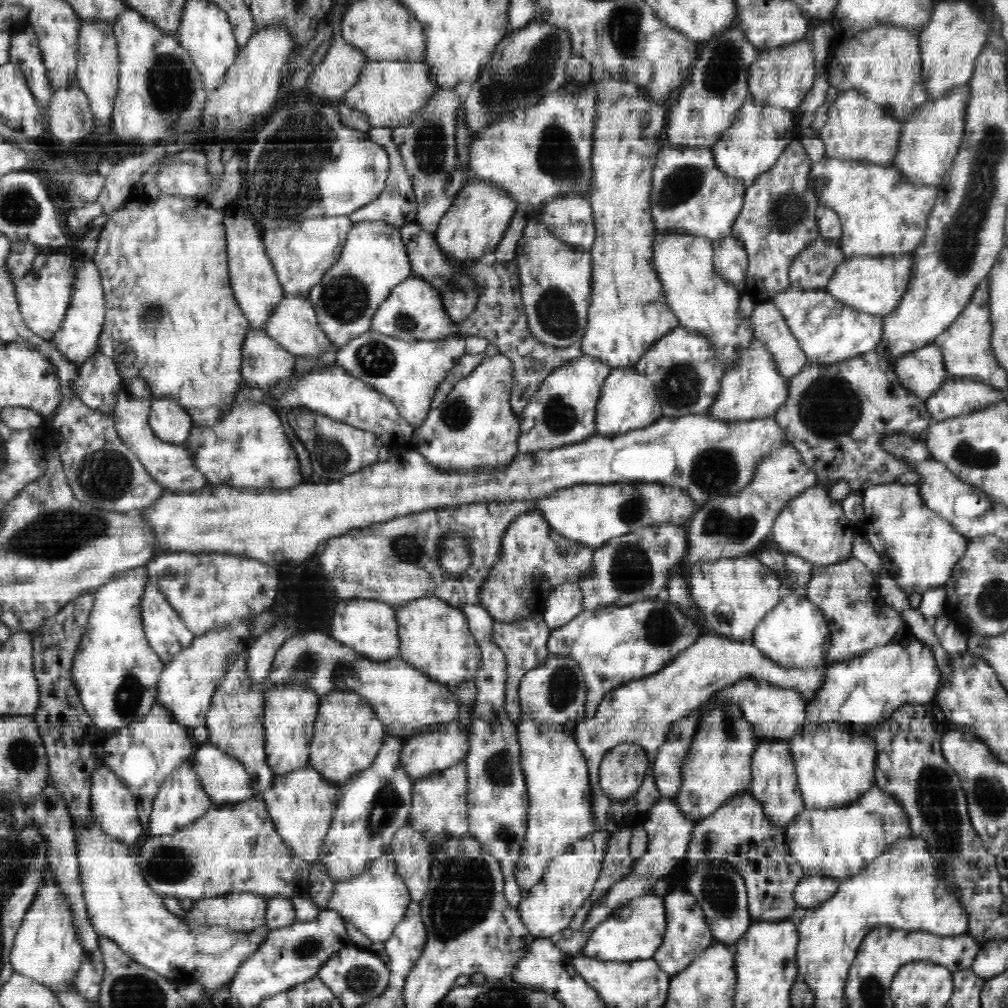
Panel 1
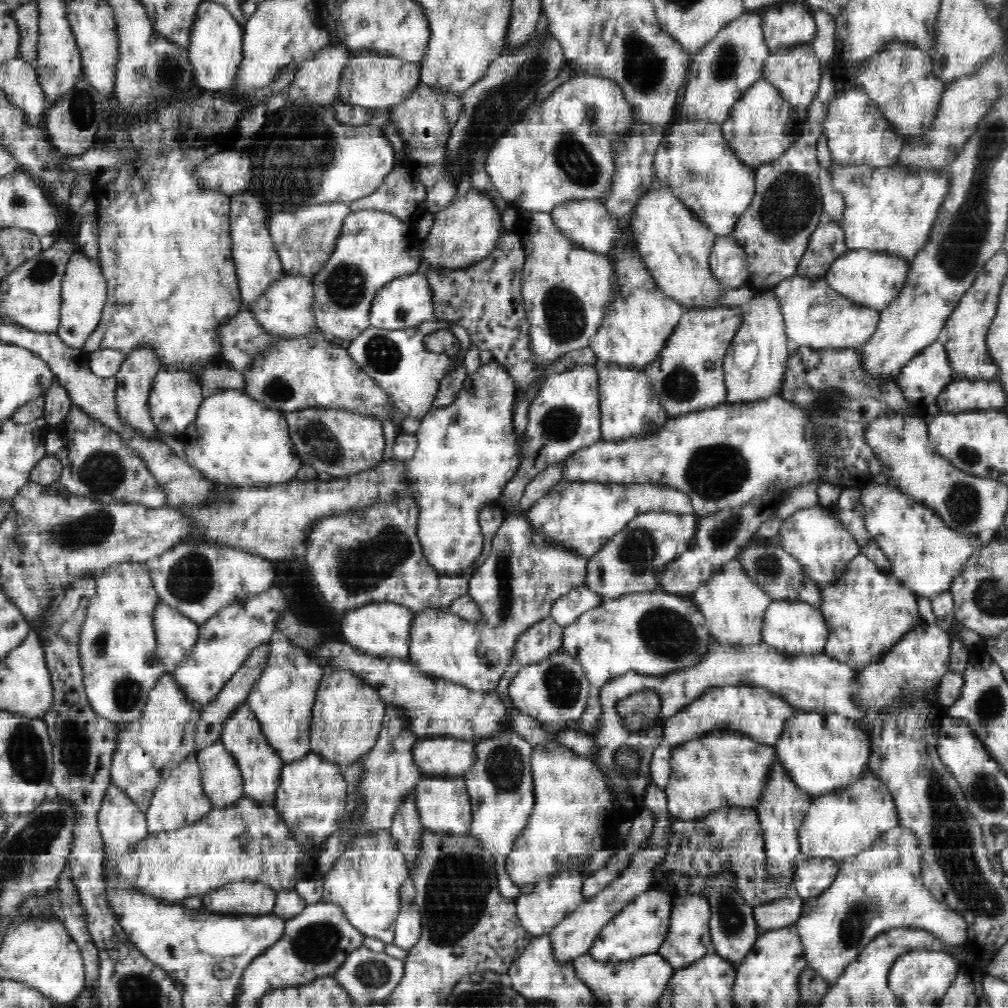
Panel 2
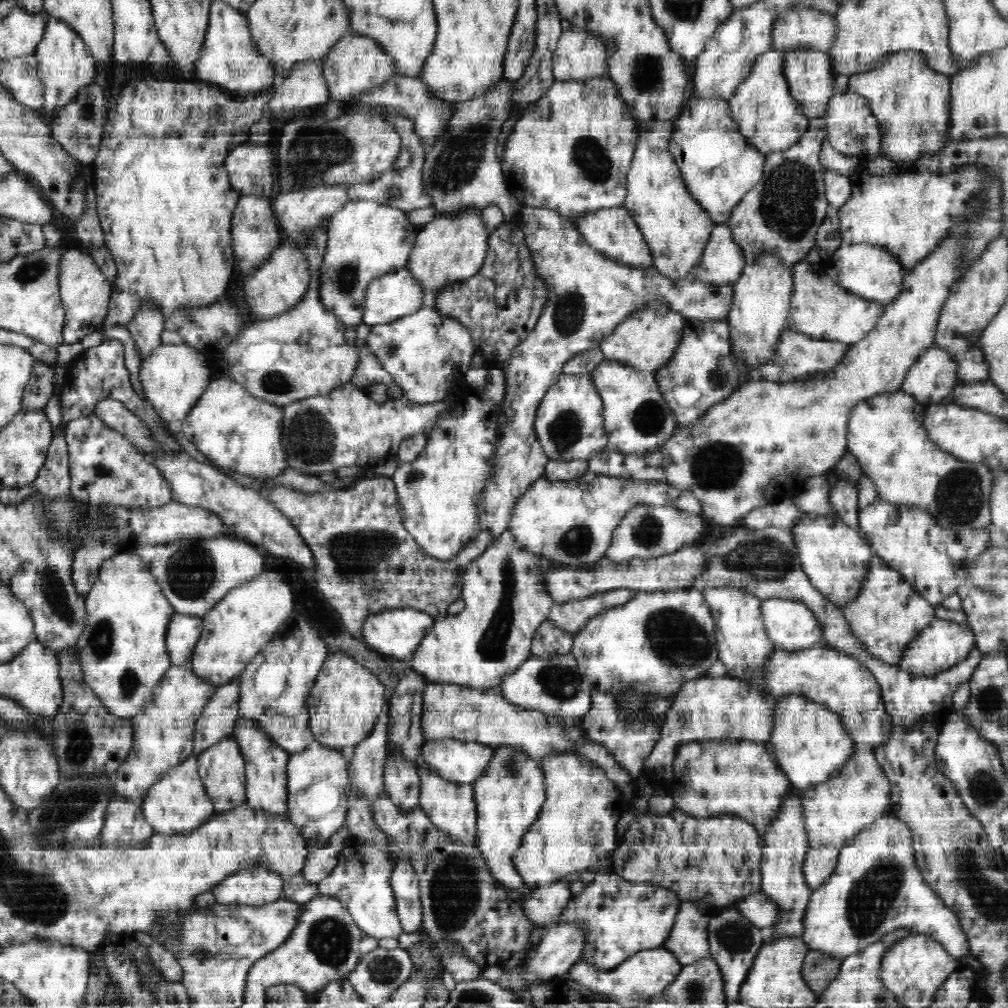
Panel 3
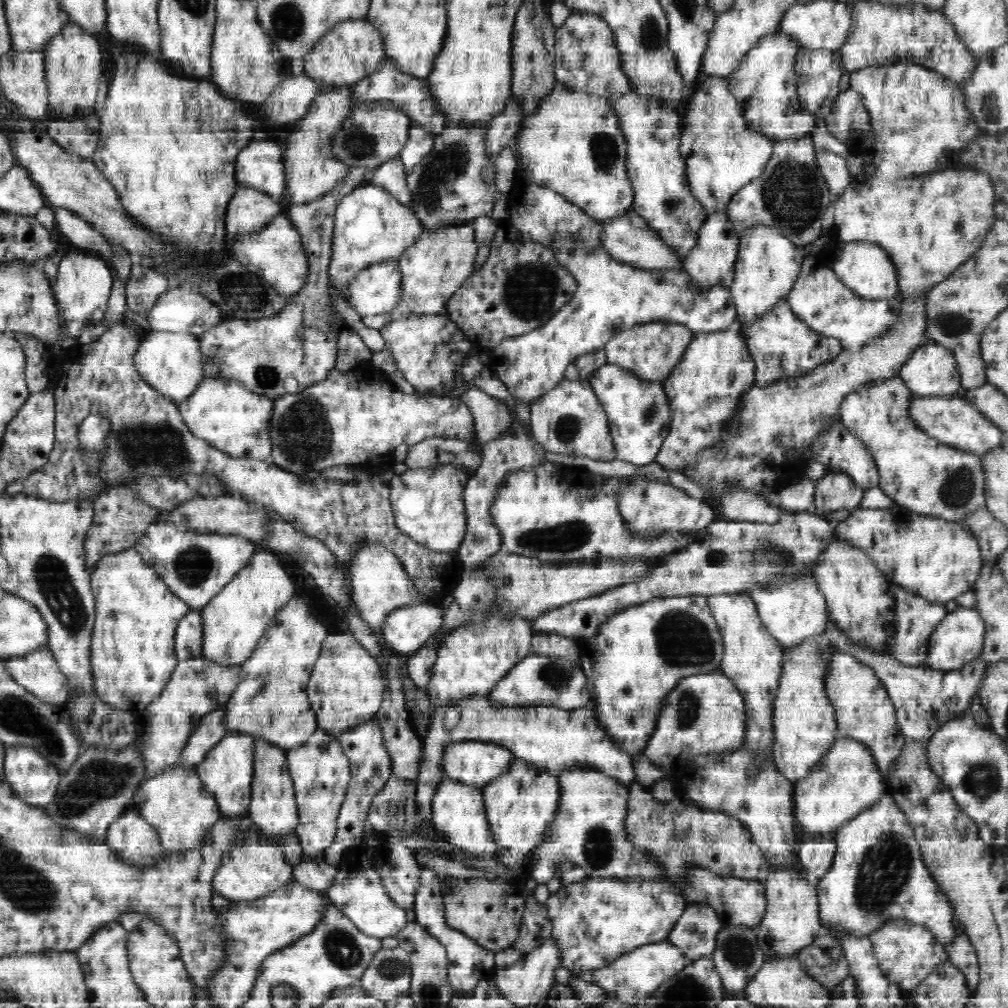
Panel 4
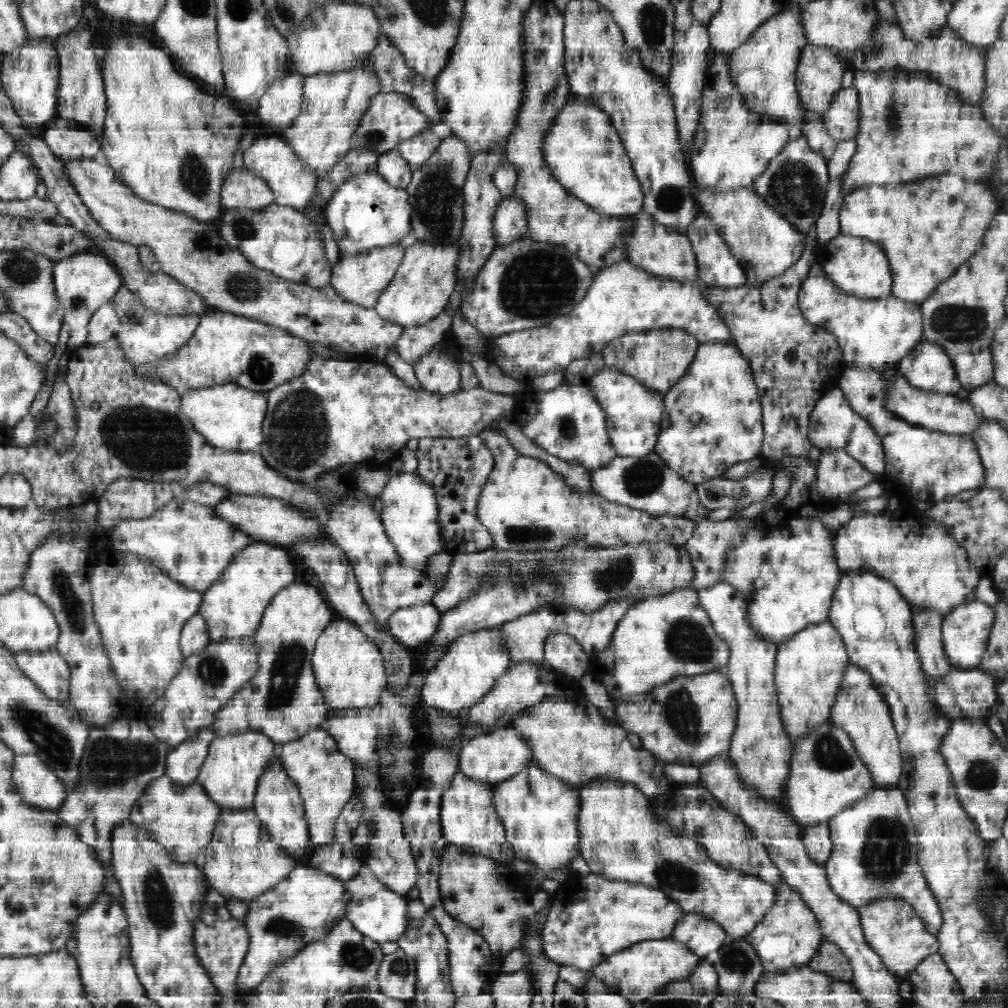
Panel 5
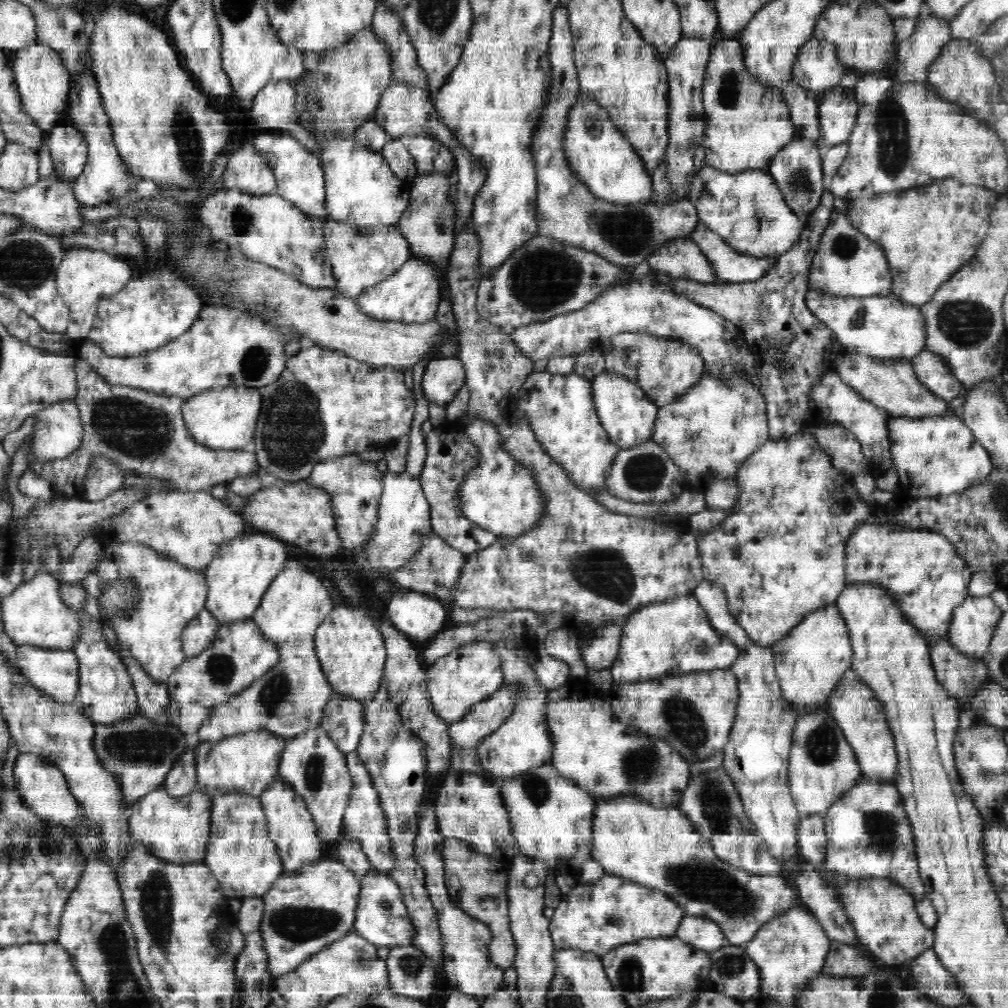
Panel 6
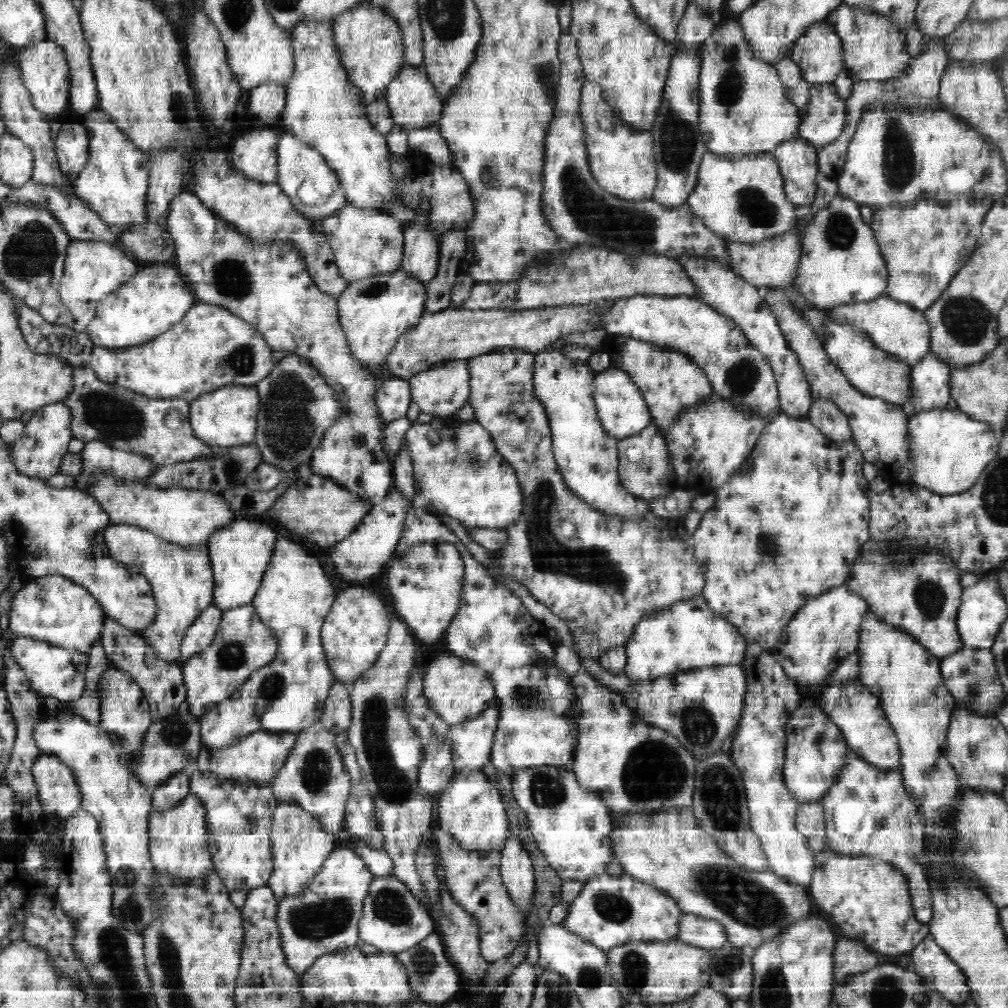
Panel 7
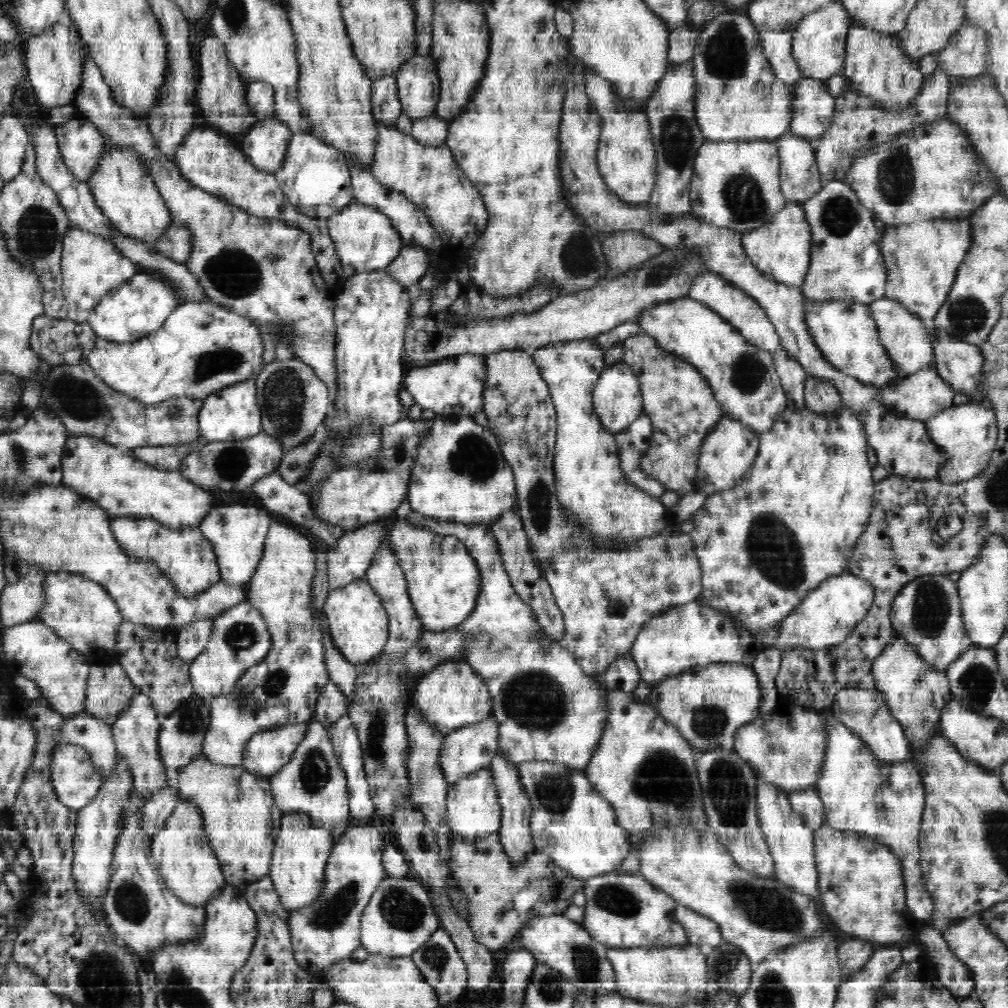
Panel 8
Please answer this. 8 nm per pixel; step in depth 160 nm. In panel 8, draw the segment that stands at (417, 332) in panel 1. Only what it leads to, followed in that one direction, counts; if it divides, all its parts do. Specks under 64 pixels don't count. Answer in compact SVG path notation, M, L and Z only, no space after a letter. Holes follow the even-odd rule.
M358 202L350 203L348 206L341 208L340 212L329 216L326 221L328 238L332 239L335 252L348 275L358 272L385 270L399 256L399 253L404 248L400 234L396 232L392 221L375 207Z

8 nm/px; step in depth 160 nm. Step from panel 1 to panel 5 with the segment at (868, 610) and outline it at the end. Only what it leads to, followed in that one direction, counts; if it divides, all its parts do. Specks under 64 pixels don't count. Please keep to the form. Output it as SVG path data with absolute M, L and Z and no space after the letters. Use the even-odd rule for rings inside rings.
M912 608L915 627L915 647L919 653L923 671L932 679L942 679L954 669L944 652L942 638L943 616L936 611L916 611Z

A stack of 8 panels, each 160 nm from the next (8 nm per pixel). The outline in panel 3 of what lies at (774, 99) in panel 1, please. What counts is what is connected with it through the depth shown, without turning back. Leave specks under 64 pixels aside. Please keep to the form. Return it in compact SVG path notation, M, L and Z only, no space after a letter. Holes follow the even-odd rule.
M796 49L785 51L784 64L782 64L786 82L791 89L793 99L799 104L800 110L810 120L824 116L829 100L834 96L835 77L832 68L832 58L828 52L816 49Z

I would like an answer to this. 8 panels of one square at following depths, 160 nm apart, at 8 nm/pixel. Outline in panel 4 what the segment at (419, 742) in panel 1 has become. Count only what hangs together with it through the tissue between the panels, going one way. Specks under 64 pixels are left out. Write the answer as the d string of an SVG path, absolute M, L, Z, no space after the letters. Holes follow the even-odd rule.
M472 741L448 747L442 768L448 779L482 788L506 774L515 760L516 757L504 746Z

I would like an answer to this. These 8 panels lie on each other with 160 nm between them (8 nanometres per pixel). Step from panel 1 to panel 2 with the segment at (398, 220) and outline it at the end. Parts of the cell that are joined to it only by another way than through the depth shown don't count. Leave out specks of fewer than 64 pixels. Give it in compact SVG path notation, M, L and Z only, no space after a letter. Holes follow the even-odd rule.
M384 122L382 126L383 135L391 141L391 145L395 149L395 166L394 168L386 175L384 182L374 192L369 193L368 196L358 198L354 202L349 203L351 212L356 212L358 209L364 208L374 208L379 209L382 212L390 212L396 218L404 221L404 224L411 226L416 225L418 220L424 216L426 213L426 200L427 192L424 182L420 181L412 171L410 167L400 166L400 159L403 158L402 152L402 140L399 133L395 129L395 126L390 122Z

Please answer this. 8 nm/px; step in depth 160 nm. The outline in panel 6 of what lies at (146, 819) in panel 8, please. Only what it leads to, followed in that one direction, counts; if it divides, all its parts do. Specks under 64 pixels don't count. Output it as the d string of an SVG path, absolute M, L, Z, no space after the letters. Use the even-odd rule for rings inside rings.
M193 743L180 756L163 782L164 789L175 798L188 796L197 789L197 755Z

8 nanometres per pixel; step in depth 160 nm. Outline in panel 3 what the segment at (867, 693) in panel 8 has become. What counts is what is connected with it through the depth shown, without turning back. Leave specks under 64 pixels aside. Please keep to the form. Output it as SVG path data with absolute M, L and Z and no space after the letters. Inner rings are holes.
M824 641L801 651L776 649L766 664L766 685L773 697L803 693L812 701L824 704L828 710L840 715L842 724L854 744L882 747L892 738L891 716L884 706L881 686L876 677L858 659L832 649Z

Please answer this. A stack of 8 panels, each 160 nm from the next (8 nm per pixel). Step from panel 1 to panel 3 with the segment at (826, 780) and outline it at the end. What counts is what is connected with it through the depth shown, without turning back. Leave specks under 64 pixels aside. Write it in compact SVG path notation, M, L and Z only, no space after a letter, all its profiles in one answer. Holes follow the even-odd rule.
M789 693L788 696L776 696L775 717L769 743L777 757L777 764L784 772L796 791L801 791L821 781L828 780L834 773L842 769L855 752L855 744L842 724L840 715L828 710L824 704L812 701L803 693Z

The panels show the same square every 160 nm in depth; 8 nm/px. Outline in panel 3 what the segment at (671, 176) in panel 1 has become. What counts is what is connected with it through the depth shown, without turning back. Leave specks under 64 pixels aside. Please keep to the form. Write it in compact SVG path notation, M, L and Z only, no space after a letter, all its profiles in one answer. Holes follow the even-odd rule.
M691 97L685 102L669 144L670 153L692 198L700 203L714 221L727 224L732 210L746 192L763 178L767 155L747 143L729 112L723 97Z

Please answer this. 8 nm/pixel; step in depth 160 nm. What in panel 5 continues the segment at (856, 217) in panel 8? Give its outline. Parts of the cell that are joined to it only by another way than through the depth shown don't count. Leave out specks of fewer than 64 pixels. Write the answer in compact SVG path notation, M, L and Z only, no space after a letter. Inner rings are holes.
M838 234L824 246L828 260L823 265L829 281L848 295L861 299L879 299L891 296L892 269L879 243L858 236Z

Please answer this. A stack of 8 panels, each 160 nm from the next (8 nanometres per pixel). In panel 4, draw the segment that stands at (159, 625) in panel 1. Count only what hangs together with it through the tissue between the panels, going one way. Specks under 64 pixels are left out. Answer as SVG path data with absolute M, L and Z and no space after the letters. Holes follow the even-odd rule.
M188 611L175 632L175 655L179 661L203 656L203 623L201 611Z

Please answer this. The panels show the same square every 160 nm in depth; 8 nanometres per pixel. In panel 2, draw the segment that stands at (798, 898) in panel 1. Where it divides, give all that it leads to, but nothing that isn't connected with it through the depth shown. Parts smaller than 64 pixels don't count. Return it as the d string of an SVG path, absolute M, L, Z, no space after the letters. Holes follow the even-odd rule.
M802 858L792 880L793 894L803 899L820 896L832 886L839 872L840 864L831 858Z

